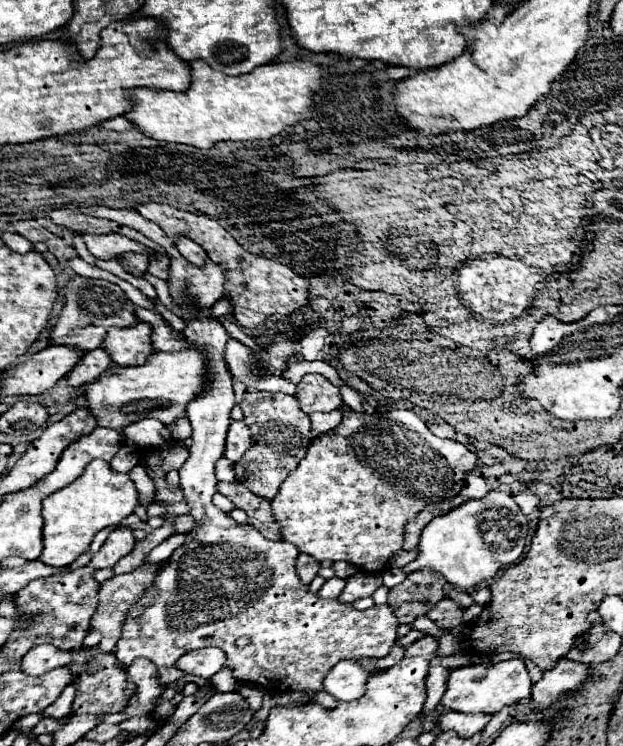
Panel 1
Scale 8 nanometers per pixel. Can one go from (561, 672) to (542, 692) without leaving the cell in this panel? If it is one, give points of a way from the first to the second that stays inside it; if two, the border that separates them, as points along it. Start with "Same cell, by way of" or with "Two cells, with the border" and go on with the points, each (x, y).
Same cell, by way of (554, 680)

